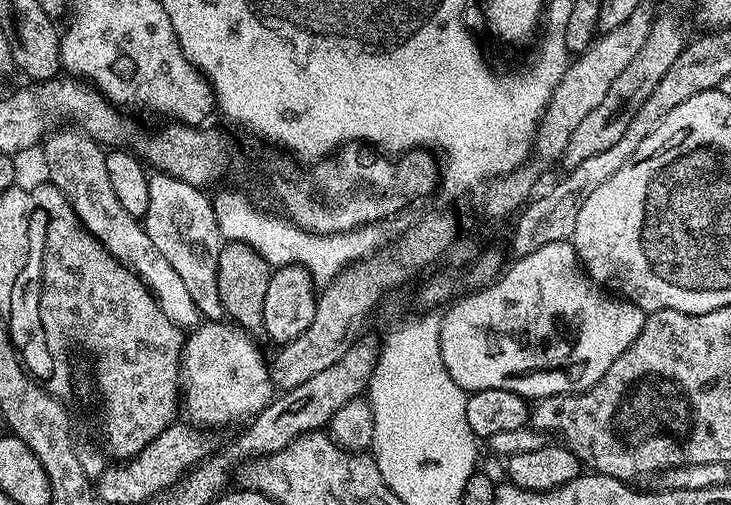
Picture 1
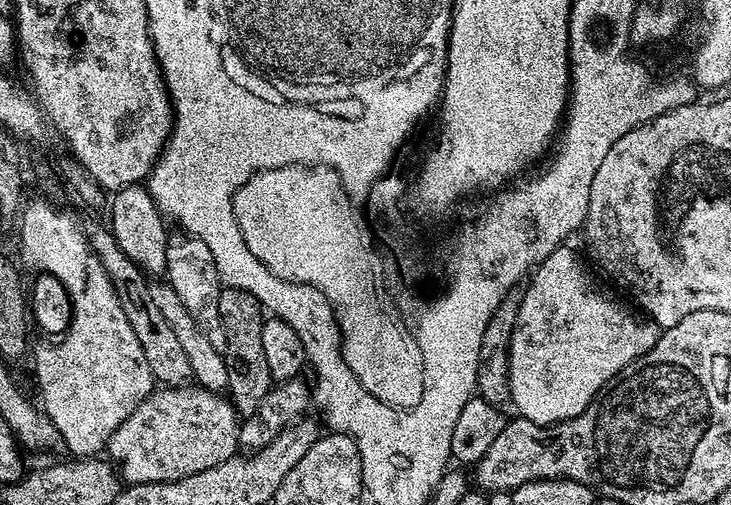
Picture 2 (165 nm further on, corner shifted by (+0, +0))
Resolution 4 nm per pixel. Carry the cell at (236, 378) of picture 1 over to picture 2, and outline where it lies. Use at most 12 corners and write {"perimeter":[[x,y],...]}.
{"perimeter":[[199,386],[153,390],[106,456],[125,485],[231,460],[241,417]]}

